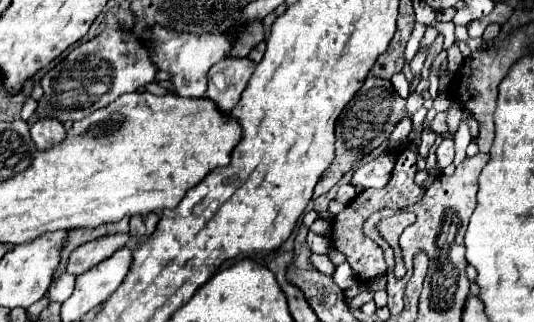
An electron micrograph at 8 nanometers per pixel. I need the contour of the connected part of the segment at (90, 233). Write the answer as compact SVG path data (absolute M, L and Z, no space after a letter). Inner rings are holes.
M122 218L120 222L110 222L110 224L104 224L104 226L98 226L98 228L76 228L76 230L68 230L68 242L66 246L62 248L62 254L60 254L60 264L58 264L58 270L62 266L66 266L66 260L70 256L72 250L76 250L78 246L90 242L90 240L96 240L100 236L106 236L106 234L116 234L116 232L128 232L128 218Z

